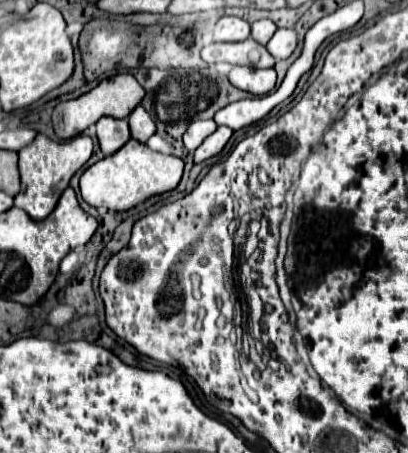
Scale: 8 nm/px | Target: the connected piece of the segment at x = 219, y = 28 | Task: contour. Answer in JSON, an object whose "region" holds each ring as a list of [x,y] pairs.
{"region":[[[221,17],[213,31],[213,41],[243,41],[249,37],[249,23],[241,17]]]}

